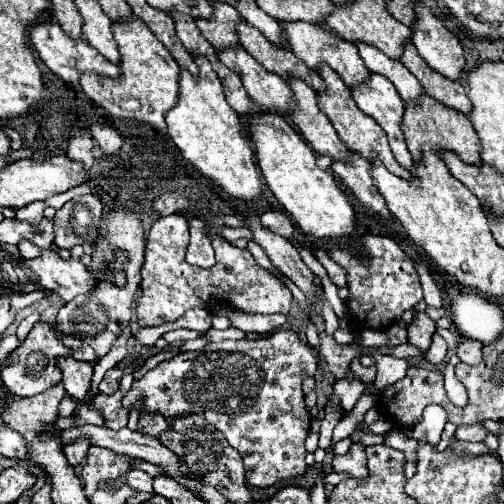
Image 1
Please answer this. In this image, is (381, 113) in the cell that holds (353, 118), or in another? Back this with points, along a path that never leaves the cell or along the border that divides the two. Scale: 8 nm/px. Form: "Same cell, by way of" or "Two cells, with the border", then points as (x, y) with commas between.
Two cells, with the border (352, 89), (351, 92), (357, 106), (375, 120), (386, 132), (395, 160), (403, 168), (411, 171)

